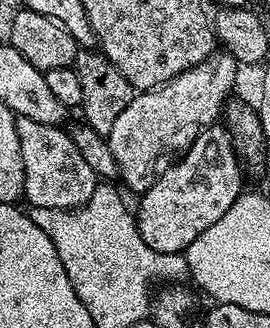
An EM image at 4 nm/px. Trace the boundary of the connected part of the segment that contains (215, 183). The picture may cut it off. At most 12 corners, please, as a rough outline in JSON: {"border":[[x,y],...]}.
{"border":[[201,131],[134,212],[157,254],[183,253],[242,191],[227,131]]}

